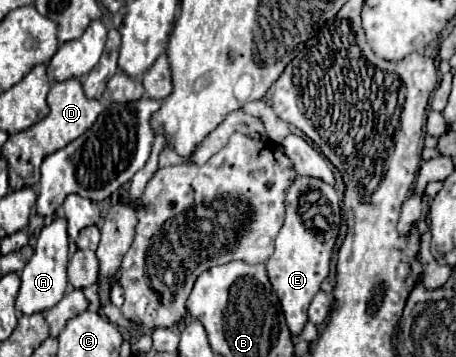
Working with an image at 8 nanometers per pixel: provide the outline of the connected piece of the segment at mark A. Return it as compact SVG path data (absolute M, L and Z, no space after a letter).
M57 217L51 225L45 225L43 231L37 237L35 253L21 271L21 289L17 295L17 311L23 315L43 313L45 309L55 307L63 295L67 293L67 221L63 217Z

